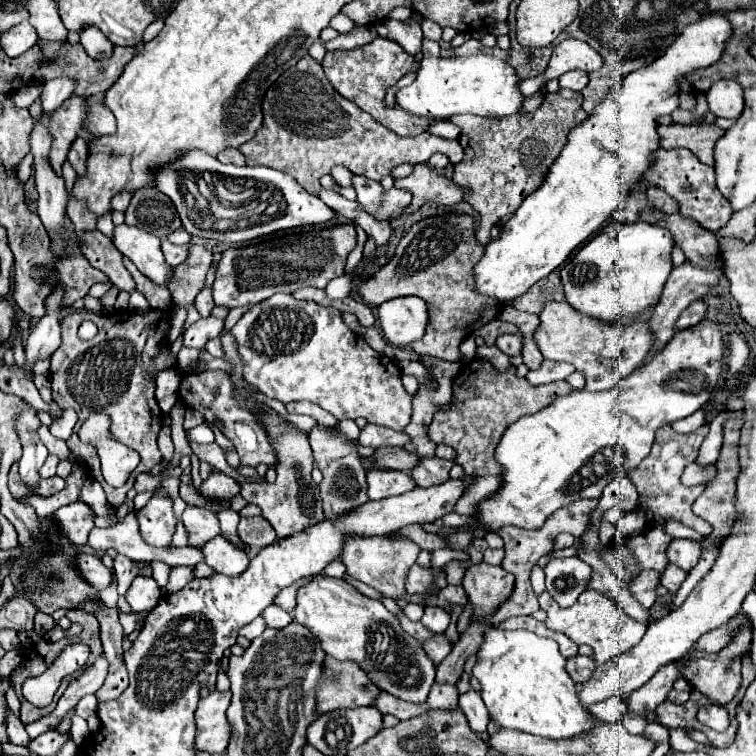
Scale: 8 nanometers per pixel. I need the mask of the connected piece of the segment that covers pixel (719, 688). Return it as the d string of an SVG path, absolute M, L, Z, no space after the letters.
M745 624L745 632L737 632L737 640L733 640L729 648L723 648L713 656L701 656L701 652L697 652L697 656L693 656L693 660L689 660L687 666L683 668L683 678L713 704L719 706L729 704L741 686L741 656L749 650L749 644L751 644L751 626Z

